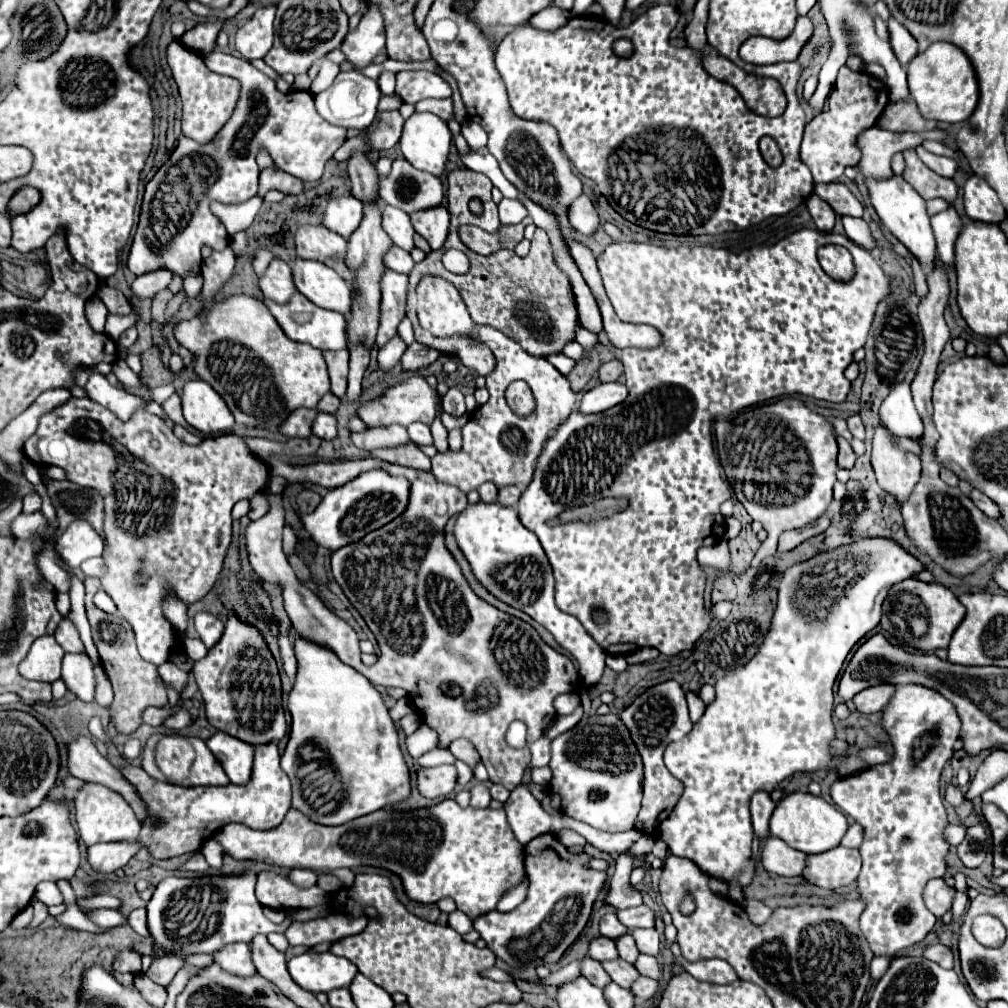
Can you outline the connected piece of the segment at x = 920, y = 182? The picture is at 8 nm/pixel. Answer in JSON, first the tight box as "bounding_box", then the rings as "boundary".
{"bounding_box":[903,150,957,202],"boundary":[[[905,150],[905,162],[907,162],[907,168],[905,168],[905,174],[903,178],[925,198],[925,200],[931,200],[931,198],[945,198],[949,202],[955,200],[957,196],[957,186],[951,178],[943,178],[943,176],[937,176],[933,170],[929,170],[921,160],[919,156],[915,154],[915,150]]]}

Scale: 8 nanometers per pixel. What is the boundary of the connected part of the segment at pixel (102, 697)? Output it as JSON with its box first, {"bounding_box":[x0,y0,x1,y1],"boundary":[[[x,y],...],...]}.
{"bounding_box":[93,662,114,706],"boundary":[[[100,662],[93,663],[95,679],[96,679],[96,689],[95,689],[95,700],[97,703],[103,706],[109,706],[114,699],[114,693],[112,685],[103,670]]]}

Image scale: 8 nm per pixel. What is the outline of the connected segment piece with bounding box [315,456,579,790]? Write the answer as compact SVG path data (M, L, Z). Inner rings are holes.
M371 456L363 460L347 460L335 464L315 464L315 484L331 490L335 486L343 486L345 482L351 482L353 478L357 478L357 474L363 474L365 470L385 470L389 474L405 476L411 484L411 490L405 514L399 514L393 522L367 534L357 544L343 546L331 554L335 582L343 588L343 592L347 592L349 602L363 616L369 630L375 634L381 650L379 662L373 666L365 666L361 674L369 678L369 682L373 682L375 686L405 688L423 722L437 730L443 748L447 748L449 742L455 738L471 740L471 744L477 748L485 762L491 782L503 784L507 790L513 790L523 778L523 772L531 760L531 750L515 750L505 744L505 732L509 724L513 720L523 720L527 724L527 742L533 744L535 740L539 740L545 734L549 722L553 722L557 716L553 700L559 694L577 690L579 672L575 670L573 662L567 660L567 656L555 652L549 644L545 644L535 628L487 604L471 590L469 582L461 572L461 566L445 546L447 520L465 510L465 506L469 504L467 496L459 488L437 482L431 472L425 474L419 470L395 466ZM443 684L459 684L463 688L463 694L449 696L441 690ZM481 684L491 684L497 690L497 702L487 708L471 710L467 704L477 696Z

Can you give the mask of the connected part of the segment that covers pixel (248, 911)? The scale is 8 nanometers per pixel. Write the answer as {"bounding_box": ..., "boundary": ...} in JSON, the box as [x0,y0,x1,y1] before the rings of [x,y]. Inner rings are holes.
{"bounding_box":[145,872,283,988],"boundary":[[[245,872],[241,876],[201,876],[193,880],[169,876],[161,880],[147,904],[147,928],[155,946],[155,956],[145,974],[167,988],[177,970],[185,966],[185,962],[177,962],[179,954],[213,954],[227,944],[251,942],[255,934],[281,932],[283,926],[263,916],[261,904],[255,898],[255,880],[255,872]],[[159,950],[165,950],[165,954],[159,956]]]}

